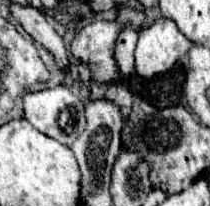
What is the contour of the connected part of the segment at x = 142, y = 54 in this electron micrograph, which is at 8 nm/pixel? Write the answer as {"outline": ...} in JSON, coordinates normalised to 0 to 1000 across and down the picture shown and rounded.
{"outline":[[[757,92],[671,150],[643,238],[643,354],[662,374],[729,374],[805,345],[852,277],[910,228],[910,199],[843,141],[814,92]]]}

